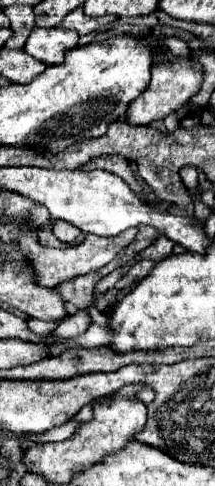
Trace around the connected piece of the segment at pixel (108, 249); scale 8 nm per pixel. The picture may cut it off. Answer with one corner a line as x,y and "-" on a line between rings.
128,229
128,231
122,231
120,235
116,237
96,237
96,235
86,235
84,241
76,247
70,247
70,249
50,249
50,247
44,247
38,243
38,239
28,231
20,237
20,247
22,251
28,255
28,259
34,263
36,267
36,277
40,279
40,283
44,287
56,287
60,285
62,281
68,281
68,279
74,279
76,275
84,275
88,271
94,271
94,269
100,269
104,267
106,263
110,263
118,251
122,251
126,245
130,245
136,237
136,229

